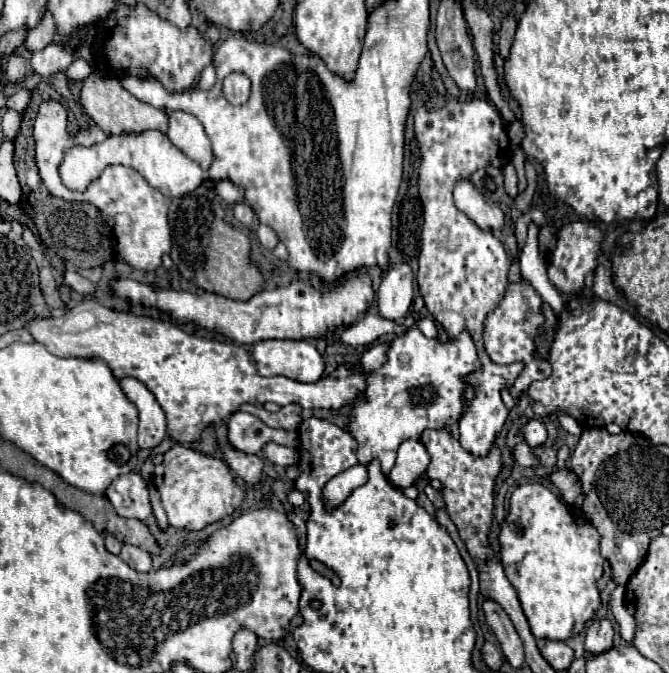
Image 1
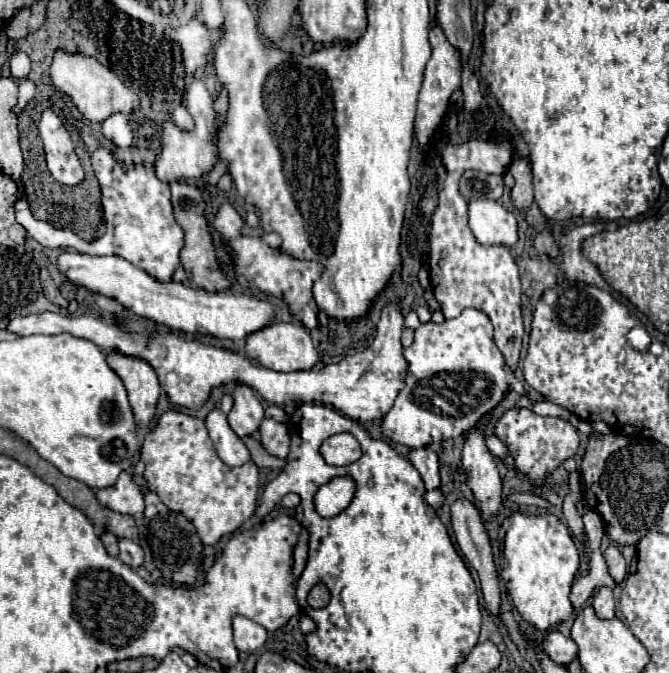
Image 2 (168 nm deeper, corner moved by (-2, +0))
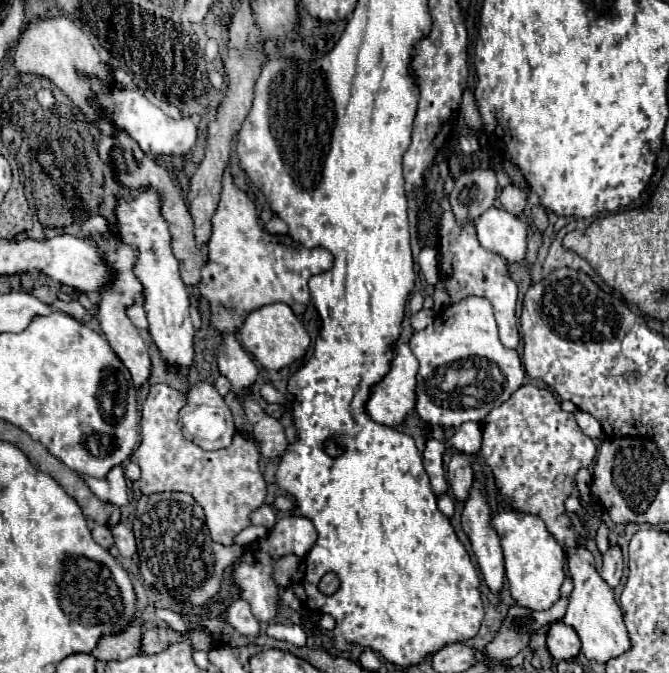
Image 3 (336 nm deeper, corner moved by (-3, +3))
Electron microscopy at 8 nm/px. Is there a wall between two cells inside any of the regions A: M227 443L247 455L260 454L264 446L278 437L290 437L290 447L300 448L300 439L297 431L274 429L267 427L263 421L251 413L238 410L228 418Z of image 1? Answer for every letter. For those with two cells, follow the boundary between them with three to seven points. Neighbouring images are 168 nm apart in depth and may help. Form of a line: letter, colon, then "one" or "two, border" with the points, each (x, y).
A: one

